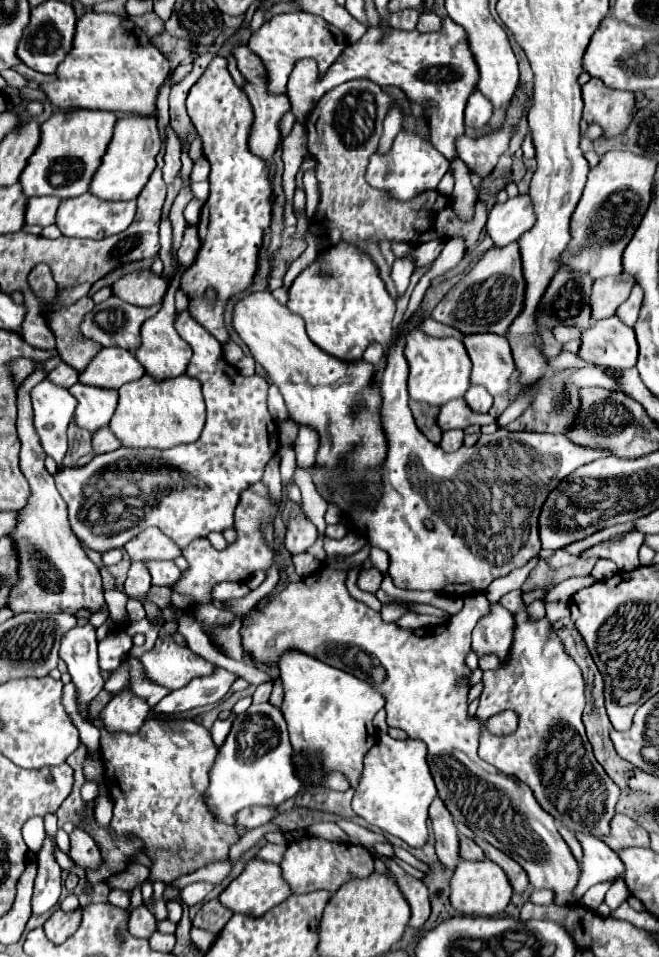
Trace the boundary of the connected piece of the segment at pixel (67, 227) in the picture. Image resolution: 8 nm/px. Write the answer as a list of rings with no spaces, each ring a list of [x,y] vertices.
[[[84,193],[76,199],[66,199],[60,203],[56,211],[56,225],[66,237],[88,237],[88,239],[104,239],[116,233],[122,233],[128,229],[128,225],[134,221],[136,213],[136,201],[100,201],[90,193]]]

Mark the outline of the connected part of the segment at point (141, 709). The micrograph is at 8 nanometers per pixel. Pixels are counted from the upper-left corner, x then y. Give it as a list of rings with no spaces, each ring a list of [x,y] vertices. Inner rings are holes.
[[[124,687],[120,693],[112,697],[112,701],[102,709],[100,715],[108,731],[128,731],[130,733],[142,725],[148,711],[150,711],[148,703],[142,697],[134,695],[130,687]]]

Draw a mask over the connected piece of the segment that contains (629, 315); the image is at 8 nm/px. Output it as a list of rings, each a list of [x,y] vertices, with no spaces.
[[[634,285],[630,291],[630,297],[620,305],[616,314],[623,323],[628,323],[630,327],[634,327],[634,323],[638,319],[640,303],[642,303],[642,289],[638,285]]]

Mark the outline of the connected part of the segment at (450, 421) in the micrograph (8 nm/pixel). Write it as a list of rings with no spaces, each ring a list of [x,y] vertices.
[[[454,399],[454,401],[446,403],[446,405],[440,409],[436,423],[438,423],[438,427],[440,427],[442,431],[448,431],[448,429],[454,429],[454,427],[462,427],[462,429],[464,429],[464,427],[468,427],[470,423],[478,423],[478,425],[496,423],[496,418],[488,413],[476,415],[474,411],[468,409],[468,405],[466,405],[464,399]]]

